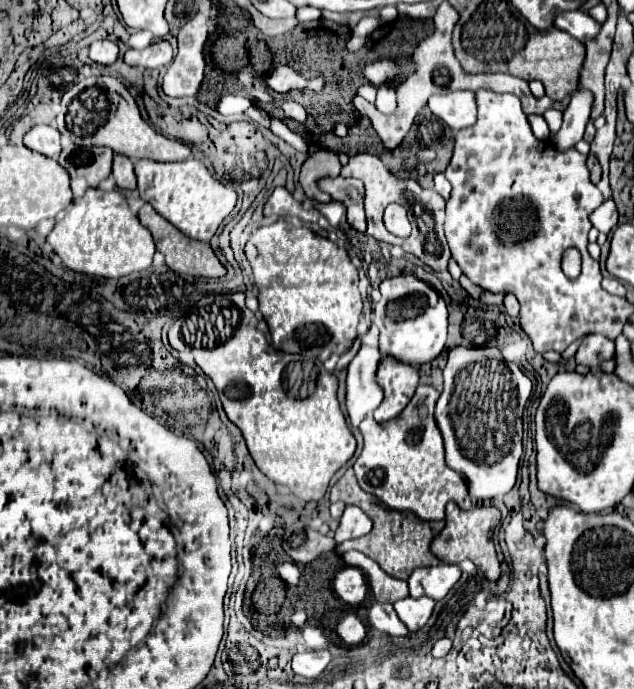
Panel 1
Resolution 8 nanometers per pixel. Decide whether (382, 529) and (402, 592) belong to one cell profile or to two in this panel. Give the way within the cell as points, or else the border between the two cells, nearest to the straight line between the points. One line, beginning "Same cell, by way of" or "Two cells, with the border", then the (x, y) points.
Two cells, with the border (341, 556), (351, 550), (359, 551), (365, 554), (365, 556), (372, 558), (389, 576), (408, 581)

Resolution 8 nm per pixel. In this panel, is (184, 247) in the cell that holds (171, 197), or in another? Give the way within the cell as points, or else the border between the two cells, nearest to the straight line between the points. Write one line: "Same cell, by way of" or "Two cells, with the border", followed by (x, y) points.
Two cells, with the border (145, 203), (151, 204), (163, 218), (171, 222), (185, 236), (193, 240), (210, 243)

